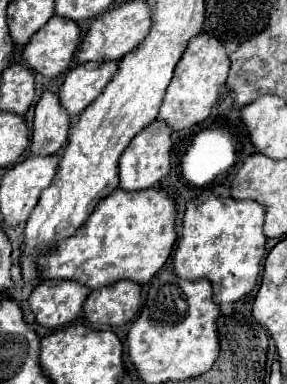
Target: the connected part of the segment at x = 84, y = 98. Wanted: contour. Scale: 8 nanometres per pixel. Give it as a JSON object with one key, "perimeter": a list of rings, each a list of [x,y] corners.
{"perimeter":[[[106,61],[82,63],[70,69],[58,91],[58,99],[62,107],[68,111],[68,115],[82,113],[102,93],[106,83],[112,79],[116,67],[116,61]]]}

